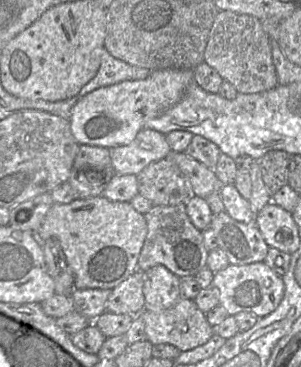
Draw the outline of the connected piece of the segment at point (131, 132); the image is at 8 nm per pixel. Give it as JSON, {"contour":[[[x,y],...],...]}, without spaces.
{"contour":[[[167,68],[151,70],[150,75],[142,80],[123,81],[96,89],[80,99],[73,107],[69,119],[72,134],[80,145],[91,145],[109,149],[128,145],[135,139],[139,131],[145,128],[148,120],[160,116],[179,102],[193,81],[193,69]]]}

